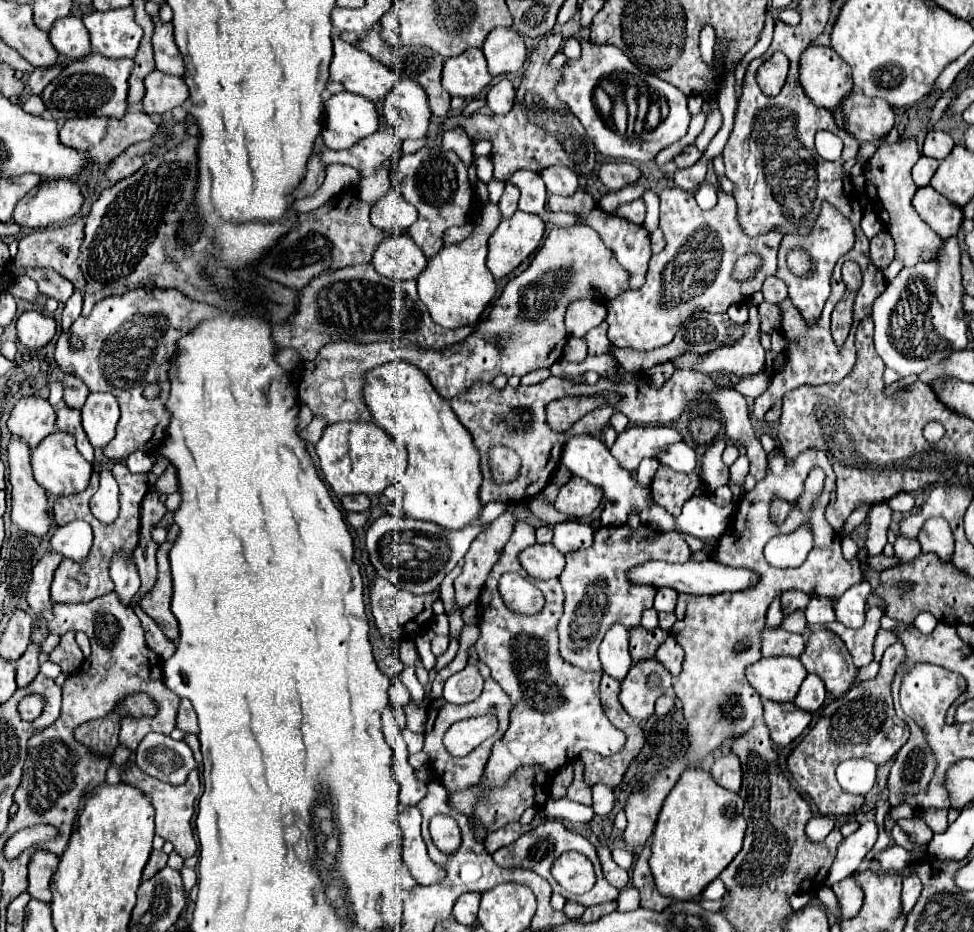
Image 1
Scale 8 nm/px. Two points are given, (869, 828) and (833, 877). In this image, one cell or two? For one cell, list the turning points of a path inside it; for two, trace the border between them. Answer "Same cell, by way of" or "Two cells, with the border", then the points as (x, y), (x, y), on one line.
Same cell, by way of (855, 853)

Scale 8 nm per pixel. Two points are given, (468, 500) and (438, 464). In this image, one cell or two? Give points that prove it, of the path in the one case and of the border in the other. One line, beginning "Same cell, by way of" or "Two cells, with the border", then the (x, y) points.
Same cell, by way of (466, 502)

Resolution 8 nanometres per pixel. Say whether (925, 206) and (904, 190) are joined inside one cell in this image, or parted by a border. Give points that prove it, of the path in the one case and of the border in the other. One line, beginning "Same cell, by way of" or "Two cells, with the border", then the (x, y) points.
Two cells, with the border (919, 188), (912, 199), (915, 212), (943, 241)

